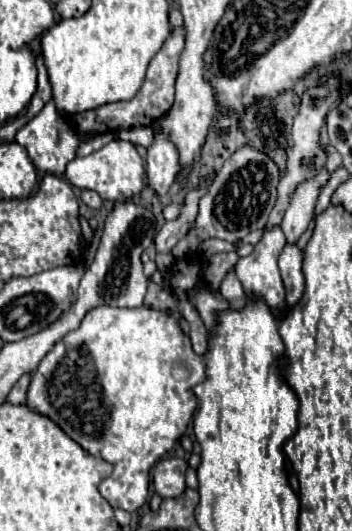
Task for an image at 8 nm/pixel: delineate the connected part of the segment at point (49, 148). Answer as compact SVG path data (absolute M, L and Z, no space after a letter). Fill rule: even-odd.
M47 102L45 108L41 110L41 114L37 114L31 122L27 122L19 132L17 132L17 144L21 144L31 162L43 170L43 172L53 172L53 174L61 174L65 172L67 162L71 162L75 158L75 150L81 144L79 136L71 130L71 126L65 122L65 118L55 110L53 102Z

